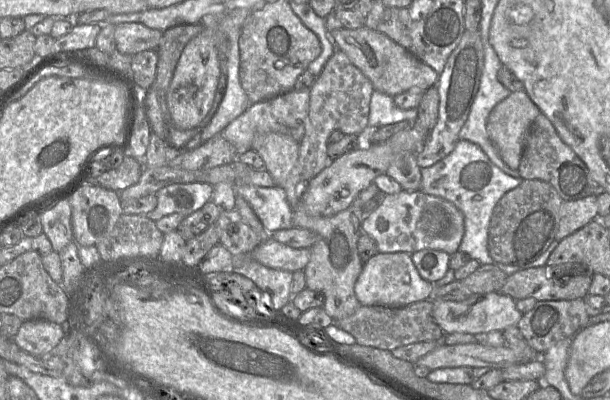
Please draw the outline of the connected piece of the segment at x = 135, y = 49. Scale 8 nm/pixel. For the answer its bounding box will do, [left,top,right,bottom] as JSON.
[114,23,163,55]

